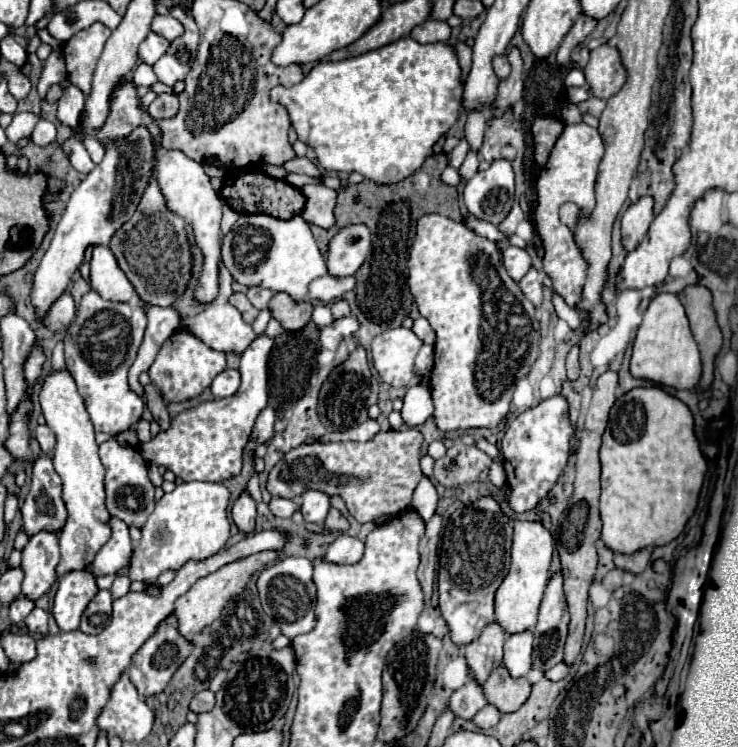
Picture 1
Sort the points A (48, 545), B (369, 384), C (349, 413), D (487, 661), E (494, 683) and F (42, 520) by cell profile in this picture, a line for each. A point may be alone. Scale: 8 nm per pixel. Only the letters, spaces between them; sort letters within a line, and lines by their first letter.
A
B C
D
E
F

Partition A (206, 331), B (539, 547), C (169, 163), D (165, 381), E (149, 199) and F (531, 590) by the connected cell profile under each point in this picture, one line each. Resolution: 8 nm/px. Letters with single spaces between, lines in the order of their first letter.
A
B F
C
D
E

